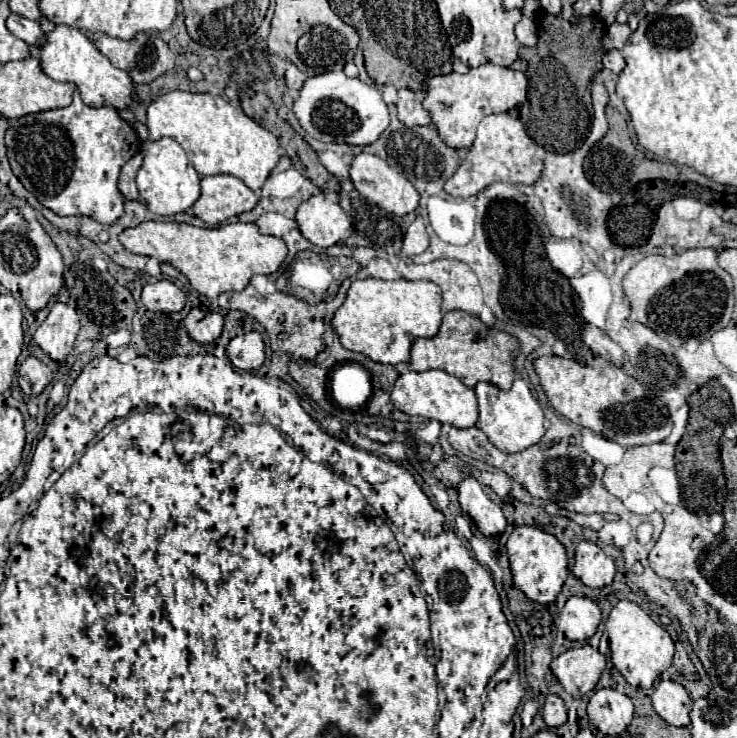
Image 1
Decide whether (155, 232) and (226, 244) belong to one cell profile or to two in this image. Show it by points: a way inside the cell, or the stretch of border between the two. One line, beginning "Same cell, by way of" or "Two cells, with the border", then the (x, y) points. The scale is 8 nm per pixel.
Same cell, by way of (174, 233)

